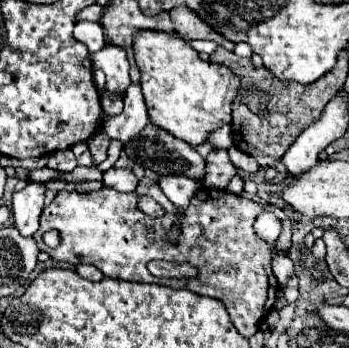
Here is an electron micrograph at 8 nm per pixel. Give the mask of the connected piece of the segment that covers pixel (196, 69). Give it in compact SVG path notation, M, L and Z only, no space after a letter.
M138 29L132 47L140 69L140 85L149 120L153 124L188 145L200 145L214 127L232 121L230 105L238 93L240 79L228 67L202 61L190 41L178 37L178 33Z

